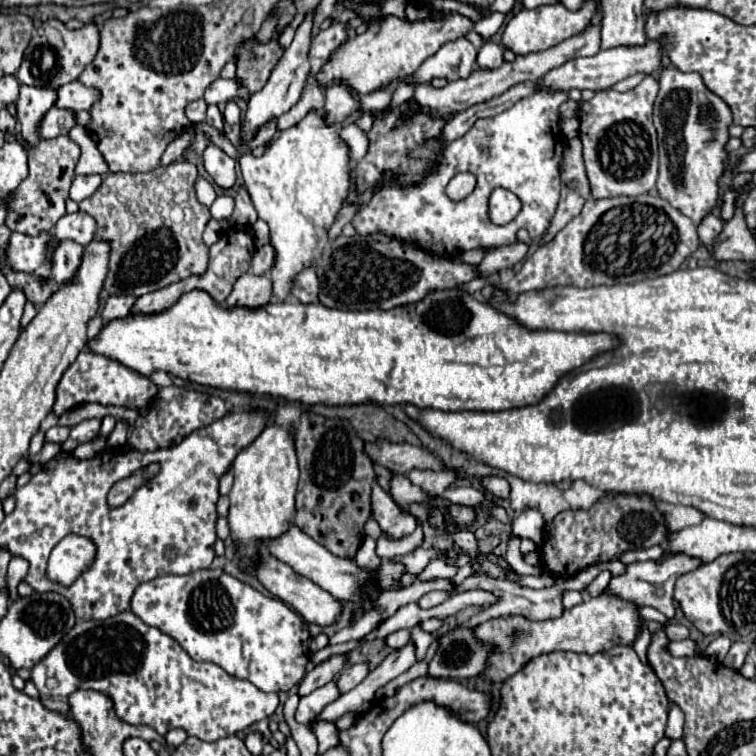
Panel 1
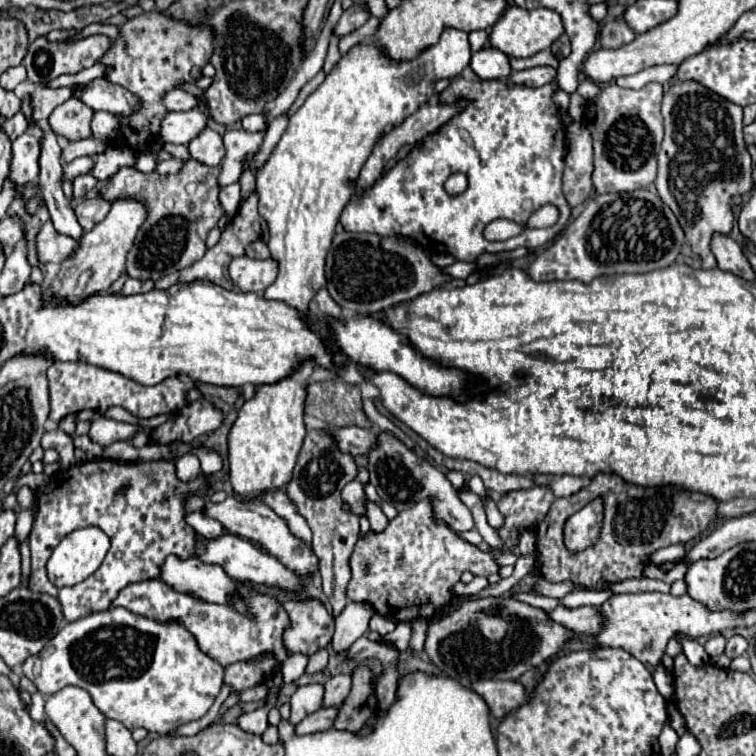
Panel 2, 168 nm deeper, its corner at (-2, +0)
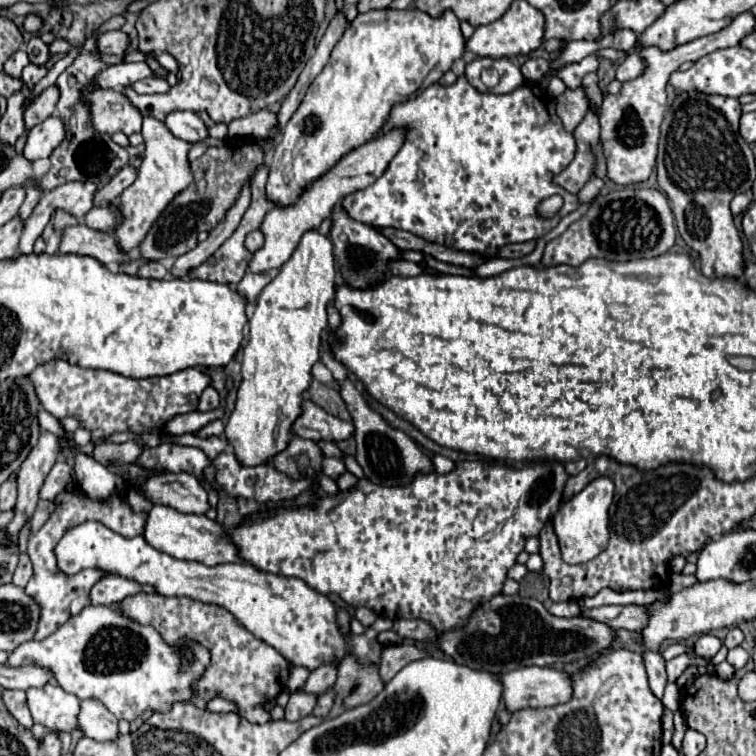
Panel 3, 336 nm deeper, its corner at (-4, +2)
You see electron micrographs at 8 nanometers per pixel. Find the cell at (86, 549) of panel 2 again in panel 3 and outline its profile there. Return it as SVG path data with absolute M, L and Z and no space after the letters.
M85 521L69 527L55 547L57 565L63 573L73 575L81 569L101 569L141 585L155 587L165 597L191 597L203 603L215 603L229 609L235 619L257 639L275 647L291 665L317 669L323 663L341 661L351 649L361 665L379 665L381 643L377 635L389 629L389 619L379 617L361 635L347 639L337 625L337 611L329 597L313 591L305 581L257 571L245 563L223 563L207 567L199 561L181 561L147 545L143 537L127 539L99 521Z

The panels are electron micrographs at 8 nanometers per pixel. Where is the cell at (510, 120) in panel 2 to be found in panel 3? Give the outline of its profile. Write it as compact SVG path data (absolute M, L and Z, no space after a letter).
M459 77L457 83L447 87L433 83L419 95L391 109L381 133L393 129L405 129L405 141L385 173L373 185L349 193L341 201L355 221L369 227L403 229L453 251L477 253L489 259L495 257L503 245L539 239L559 223L561 213L551 219L537 215L537 207L543 199L555 193L561 195L565 199L565 215L579 207L577 195L551 183L553 175L561 173L571 163L577 145L575 137L563 129L555 115L555 101L547 97L545 91L539 95L539 85L525 83L513 93L493 95L479 93L465 77Z

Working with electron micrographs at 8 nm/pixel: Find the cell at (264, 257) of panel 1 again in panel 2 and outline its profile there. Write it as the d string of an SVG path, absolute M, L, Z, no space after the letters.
M263 241L251 243L245 253L247 253L247 257L251 257L251 259L269 259L269 249L267 249L267 243L263 243Z

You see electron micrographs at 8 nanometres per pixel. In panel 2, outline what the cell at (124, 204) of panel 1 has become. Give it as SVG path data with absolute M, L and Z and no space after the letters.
M195 159L183 163L173 175L139 173L135 169L119 169L101 187L99 197L115 203L119 199L135 199L145 205L147 219L137 231L135 243L127 255L125 273L133 279L159 281L165 275L191 267L205 255L207 233L217 225L223 211L217 199L219 167L205 167Z

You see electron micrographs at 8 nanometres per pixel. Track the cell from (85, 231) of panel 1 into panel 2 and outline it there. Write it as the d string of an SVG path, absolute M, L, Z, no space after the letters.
M91 197L91 199L81 201L75 207L75 215L77 215L77 221L83 227L83 231L91 231L97 223L101 223L107 217L109 209L111 209L111 203L105 203L99 197Z

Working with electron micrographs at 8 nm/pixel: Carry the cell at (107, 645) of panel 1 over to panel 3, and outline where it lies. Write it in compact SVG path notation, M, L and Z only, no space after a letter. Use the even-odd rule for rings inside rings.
M87 605L51 637L21 643L9 653L5 665L43 665L55 673L57 683L67 693L73 693L79 699L95 697L117 719L133 721L147 709L171 709L175 701L189 701L193 697L191 685L209 665L209 651L193 641L185 641L183 647L167 645L155 629L123 617L123 613L113 607ZM183 647L189 647L195 653L195 661L187 667L183 667Z

